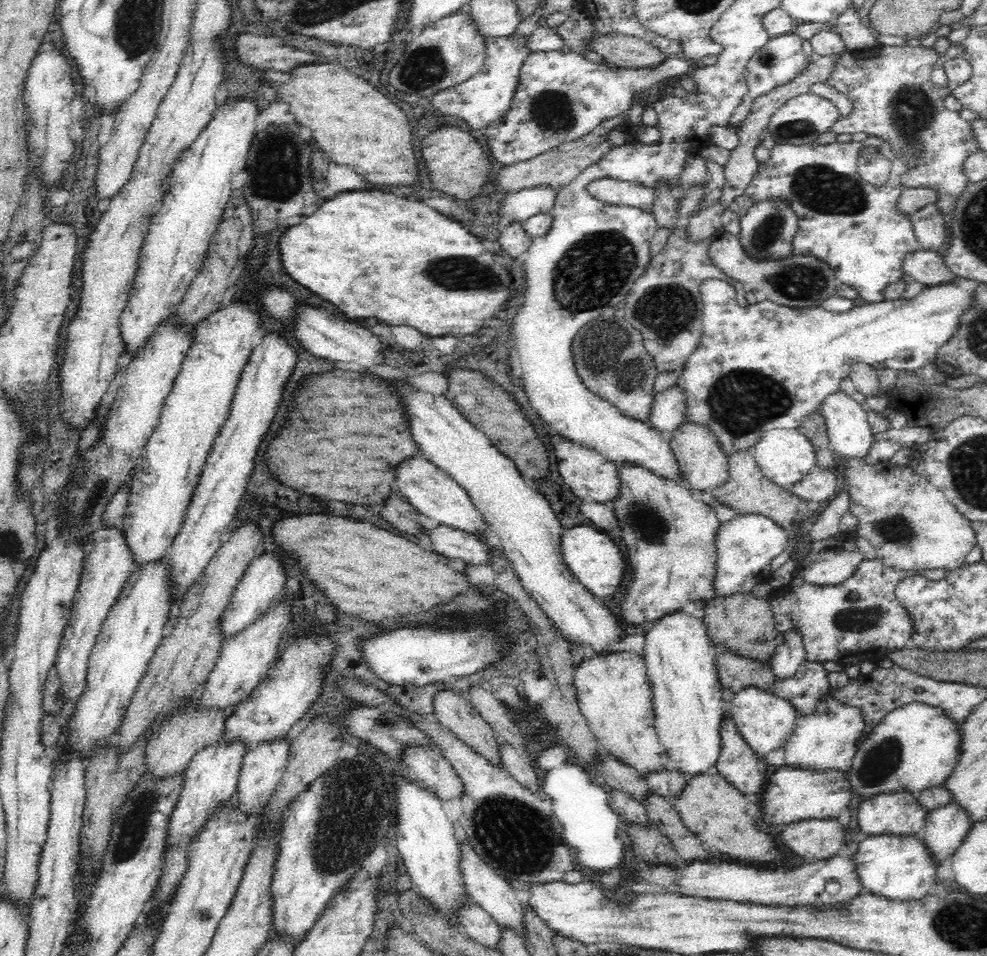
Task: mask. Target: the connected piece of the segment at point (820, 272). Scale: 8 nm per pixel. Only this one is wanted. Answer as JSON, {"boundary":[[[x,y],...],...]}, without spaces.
{"boundary":[[[728,231],[710,244],[710,257],[731,279],[741,282],[745,290],[758,290],[768,300],[790,308],[816,308],[830,298],[840,285],[830,263],[806,253],[790,253],[785,257],[754,257],[744,249],[737,235]]]}

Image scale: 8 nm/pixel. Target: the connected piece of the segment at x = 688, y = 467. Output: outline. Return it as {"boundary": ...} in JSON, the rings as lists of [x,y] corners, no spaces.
{"boundary":[[[690,417],[682,421],[672,432],[671,447],[676,463],[680,465],[689,490],[706,491],[723,483],[729,477],[728,454],[722,449],[716,433],[706,425],[692,421]]]}

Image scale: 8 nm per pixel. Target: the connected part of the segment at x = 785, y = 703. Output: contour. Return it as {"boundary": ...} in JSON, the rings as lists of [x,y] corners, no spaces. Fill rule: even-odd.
{"boundary":[[[746,685],[732,696],[732,711],[730,716],[735,720],[740,735],[758,755],[766,756],[771,750],[783,746],[793,733],[799,718],[792,701],[776,695],[758,685]]]}

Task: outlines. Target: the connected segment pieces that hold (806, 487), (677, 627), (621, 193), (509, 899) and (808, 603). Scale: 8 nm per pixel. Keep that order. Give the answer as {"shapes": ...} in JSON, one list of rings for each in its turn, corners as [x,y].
{"shapes":[[[[817,465],[802,481],[792,484],[788,489],[802,500],[820,502],[823,507],[839,493],[840,480],[829,468]]],[[[681,611],[665,616],[651,623],[644,635],[643,661],[648,678],[652,683],[655,727],[660,744],[667,750],[671,768],[692,776],[715,771],[720,752],[722,737],[720,726],[728,715],[724,706],[723,686],[718,678],[718,668],[714,664],[715,646],[710,646],[710,637],[703,619]]],[[[602,177],[587,186],[588,192],[598,200],[611,205],[630,205],[651,210],[654,193],[652,187],[644,187],[630,181]]],[[[461,842],[461,844],[463,844],[463,860],[460,863],[460,869],[463,872],[463,884],[467,886],[471,900],[488,912],[501,928],[511,930],[517,938],[524,940],[528,932],[524,925],[524,906],[528,902],[528,892],[511,888],[508,881],[499,876],[474,853],[469,842]]],[[[862,560],[852,578],[834,586],[804,582],[796,575],[781,590],[773,589],[770,601],[778,633],[800,629],[805,644],[805,658],[814,662],[836,662],[841,666],[860,664],[864,660],[880,663],[889,655],[910,645],[914,621],[911,613],[898,599],[895,588],[908,576],[919,574],[928,580],[942,580],[945,570],[894,570],[881,560]]]]}

